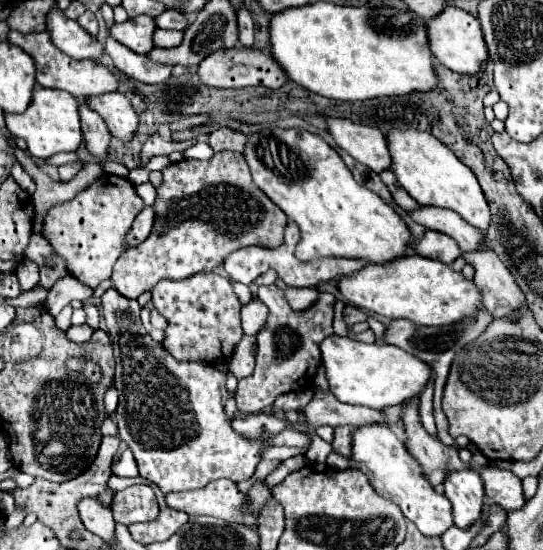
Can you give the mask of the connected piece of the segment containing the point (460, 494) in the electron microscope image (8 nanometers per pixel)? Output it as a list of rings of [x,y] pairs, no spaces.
[[[453,471],[445,477],[445,497],[451,501],[453,519],[457,527],[469,527],[481,517],[481,505],[485,499],[483,481],[477,471]]]

